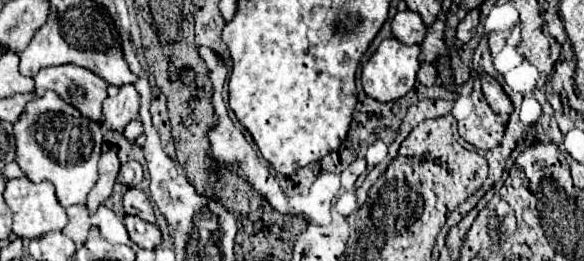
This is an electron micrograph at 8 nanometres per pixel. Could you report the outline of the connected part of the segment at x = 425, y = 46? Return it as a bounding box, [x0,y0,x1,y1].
[418,20,444,62]

